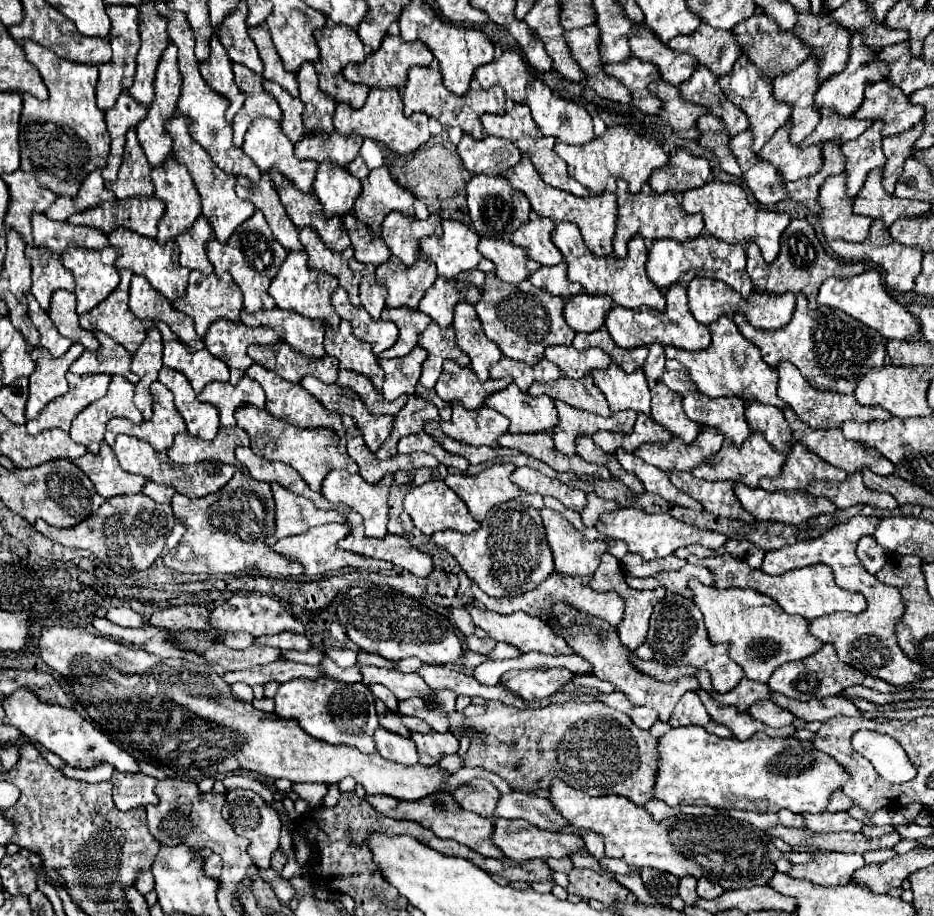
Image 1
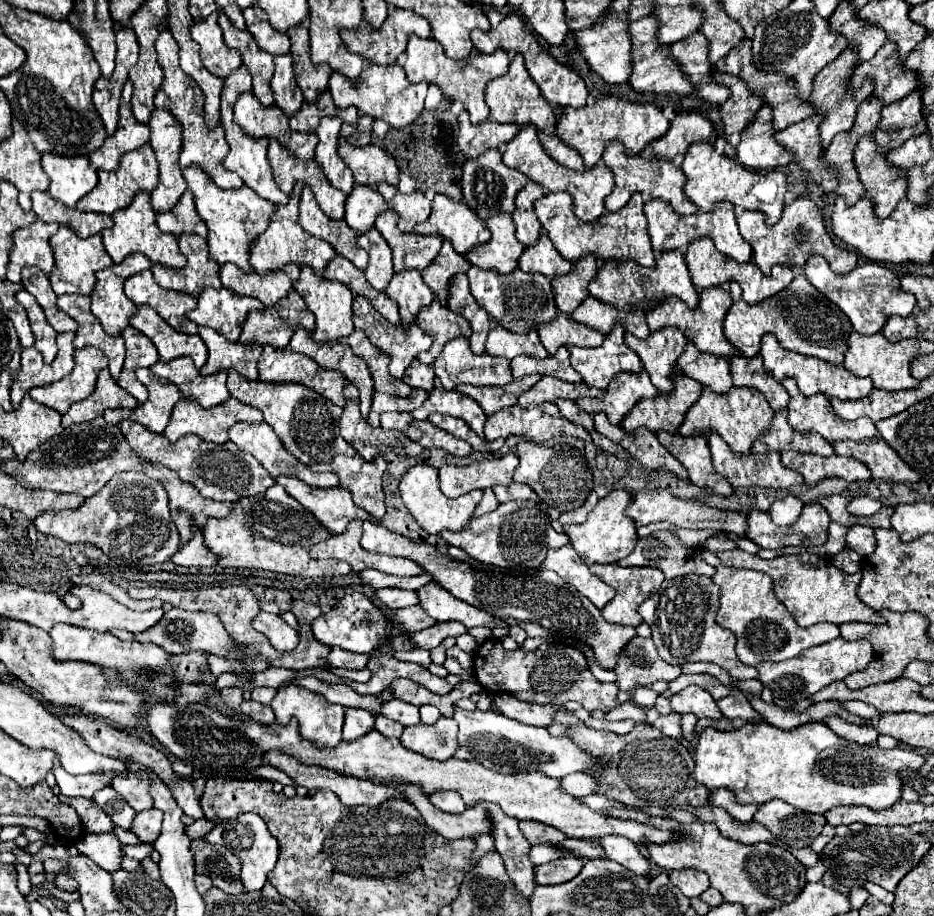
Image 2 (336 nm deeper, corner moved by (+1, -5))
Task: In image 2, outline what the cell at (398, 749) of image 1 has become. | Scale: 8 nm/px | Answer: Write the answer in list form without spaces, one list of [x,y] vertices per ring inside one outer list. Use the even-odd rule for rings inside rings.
[[[348,708],[346,710],[346,720],[344,720],[344,730],[342,730],[342,740],[354,740],[364,736],[374,728],[376,716],[370,714],[368,710],[358,710],[358,708]]]

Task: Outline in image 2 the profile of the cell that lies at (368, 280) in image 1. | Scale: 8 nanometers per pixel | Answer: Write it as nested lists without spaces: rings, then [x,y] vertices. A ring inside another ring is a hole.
[[[372,228],[370,232],[358,236],[358,246],[362,246],[364,250],[368,250],[370,260],[368,260],[368,268],[364,270],[366,280],[370,282],[370,286],[374,290],[384,292],[394,270],[392,270],[392,250],[386,244],[386,240],[380,236],[380,232],[376,228]]]

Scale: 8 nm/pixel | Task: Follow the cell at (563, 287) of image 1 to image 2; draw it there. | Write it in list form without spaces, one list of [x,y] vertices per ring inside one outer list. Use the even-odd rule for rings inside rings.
[[[546,234],[540,236],[536,246],[530,246],[524,250],[518,266],[524,272],[538,272],[538,274],[544,274],[546,278],[562,276],[572,270],[572,264],[568,260],[560,258],[558,250],[552,246],[552,242],[548,240]]]

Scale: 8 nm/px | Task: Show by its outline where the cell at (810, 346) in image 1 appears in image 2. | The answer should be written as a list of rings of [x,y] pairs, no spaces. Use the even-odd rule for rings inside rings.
[[[802,274],[796,276],[788,288],[764,300],[756,306],[746,304],[742,300],[742,290],[736,282],[730,284],[732,294],[732,308],[724,320],[724,334],[726,338],[748,358],[758,356],[758,348],[764,334],[774,334],[784,350],[798,352],[804,356],[814,356],[830,364],[842,364],[844,352],[848,350],[848,338],[854,332],[850,320],[844,312],[832,304],[826,296],[822,296]]]

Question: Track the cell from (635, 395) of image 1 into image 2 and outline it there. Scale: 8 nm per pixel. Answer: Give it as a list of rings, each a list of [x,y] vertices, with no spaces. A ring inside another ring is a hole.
[[[614,326],[600,348],[570,346],[568,352],[572,368],[584,378],[588,386],[600,390],[606,390],[608,382],[620,372],[640,374],[642,370],[640,358],[636,358],[636,352],[630,350],[624,342],[622,326]]]

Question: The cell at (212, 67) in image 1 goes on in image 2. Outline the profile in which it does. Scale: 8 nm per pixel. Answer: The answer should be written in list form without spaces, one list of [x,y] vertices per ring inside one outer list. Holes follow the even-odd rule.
[[[218,12],[210,14],[202,22],[194,22],[192,38],[200,44],[200,58],[208,72],[218,78],[228,78],[228,74],[236,72],[242,66],[240,54],[226,48],[222,40],[222,30],[218,26]]]

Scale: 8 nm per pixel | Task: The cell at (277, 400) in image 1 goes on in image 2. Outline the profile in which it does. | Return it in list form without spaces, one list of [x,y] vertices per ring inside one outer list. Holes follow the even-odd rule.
[[[264,346],[262,350],[262,356],[258,360],[258,372],[260,372],[260,382],[268,382],[268,384],[280,384],[280,382],[296,382],[296,384],[304,384],[308,386],[310,390],[326,396],[330,402],[334,402],[336,406],[344,406],[346,400],[344,400],[344,386],[346,386],[346,380],[342,378],[340,372],[334,372],[334,370],[322,370],[320,366],[316,366],[314,360],[302,356],[302,354],[296,354],[292,352],[290,348],[286,350],[276,350],[272,346]]]

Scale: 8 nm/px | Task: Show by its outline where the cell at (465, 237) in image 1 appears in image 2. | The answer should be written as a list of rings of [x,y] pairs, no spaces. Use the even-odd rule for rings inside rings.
[[[442,194],[434,196],[430,218],[418,224],[414,232],[420,236],[440,236],[452,242],[454,250],[462,256],[466,256],[472,248],[482,246],[490,238],[484,222],[464,202],[456,202]]]

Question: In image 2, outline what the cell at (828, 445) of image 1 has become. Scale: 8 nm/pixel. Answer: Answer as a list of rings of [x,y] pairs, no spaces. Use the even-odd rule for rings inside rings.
[[[786,378],[784,382],[784,388],[788,390],[790,394],[790,404],[788,404],[788,422],[790,426],[800,432],[800,434],[820,434],[826,442],[834,444],[834,442],[840,442],[840,440],[876,440],[878,436],[878,430],[874,426],[874,422],[870,418],[858,418],[856,422],[846,422],[842,418],[838,418],[830,406],[830,402],[822,396],[822,394],[816,394],[816,396],[802,396],[796,382],[792,378]]]

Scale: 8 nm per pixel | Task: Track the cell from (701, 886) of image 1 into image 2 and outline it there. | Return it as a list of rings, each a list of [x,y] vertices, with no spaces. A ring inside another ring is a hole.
[[[684,868],[684,870],[670,870],[670,882],[680,888],[680,892],[688,898],[700,896],[704,890],[710,888],[710,880],[706,872]]]

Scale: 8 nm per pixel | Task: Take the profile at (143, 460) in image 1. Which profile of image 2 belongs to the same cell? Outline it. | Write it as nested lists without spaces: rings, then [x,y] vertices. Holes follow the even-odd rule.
[[[130,420],[120,422],[120,432],[124,434],[126,442],[140,458],[152,464],[162,464],[178,472],[180,480],[192,484],[204,498],[210,498],[216,502],[234,502],[242,496],[256,496],[274,484],[274,478],[262,468],[262,464],[254,456],[240,452],[232,442],[212,444],[212,442],[200,440],[194,434],[188,434],[180,438],[176,444],[170,444],[164,438],[164,434],[154,434],[146,430],[144,426]]]

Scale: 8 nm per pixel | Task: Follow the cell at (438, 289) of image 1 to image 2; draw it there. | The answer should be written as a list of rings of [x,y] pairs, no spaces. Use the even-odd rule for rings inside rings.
[[[444,242],[436,262],[432,262],[432,266],[428,266],[428,270],[424,272],[424,284],[440,298],[440,302],[448,304],[446,300],[448,300],[450,278],[458,272],[468,272],[468,268],[470,268],[468,260],[456,254],[450,242]]]

